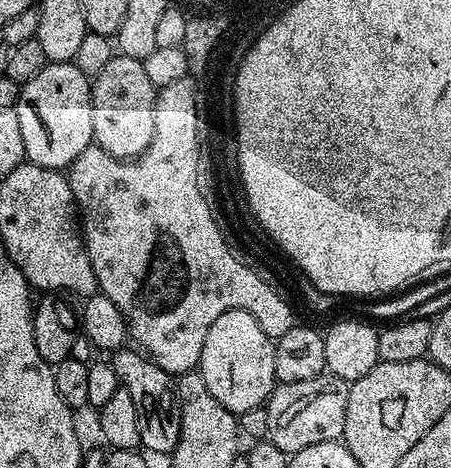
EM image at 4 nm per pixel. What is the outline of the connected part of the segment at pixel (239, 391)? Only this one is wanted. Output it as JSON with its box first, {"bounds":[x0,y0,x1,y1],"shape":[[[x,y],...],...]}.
{"bounds":[197,308,277,414],"shape":[[[234,308],[221,314],[221,318],[209,326],[205,346],[201,346],[197,371],[205,378],[209,394],[213,394],[225,410],[238,414],[263,408],[277,388],[275,341],[265,334],[253,313],[246,308]]]}

